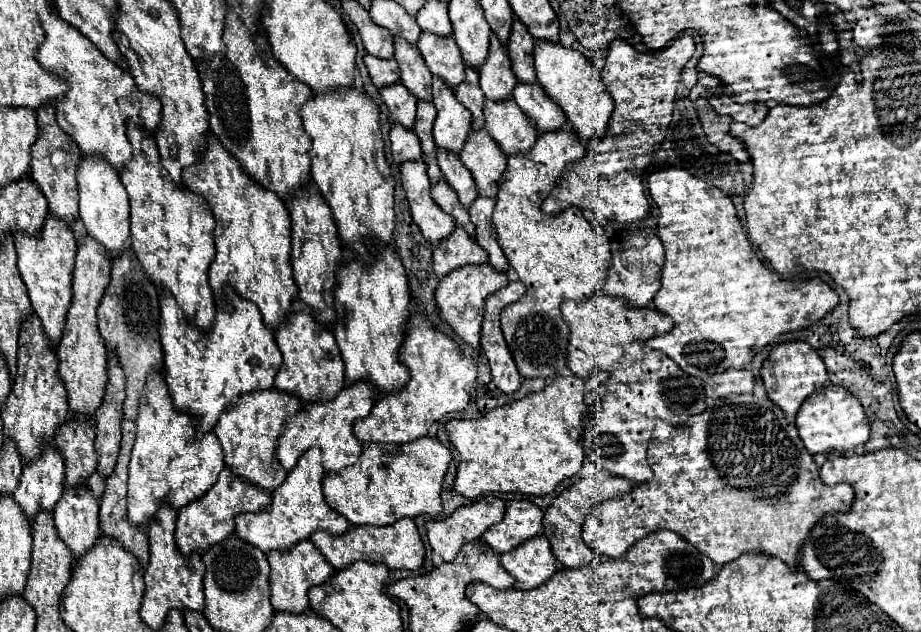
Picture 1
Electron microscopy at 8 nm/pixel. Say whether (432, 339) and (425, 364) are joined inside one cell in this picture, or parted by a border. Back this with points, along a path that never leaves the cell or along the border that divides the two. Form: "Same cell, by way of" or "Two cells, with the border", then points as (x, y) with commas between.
Same cell, by way of (431, 352)

